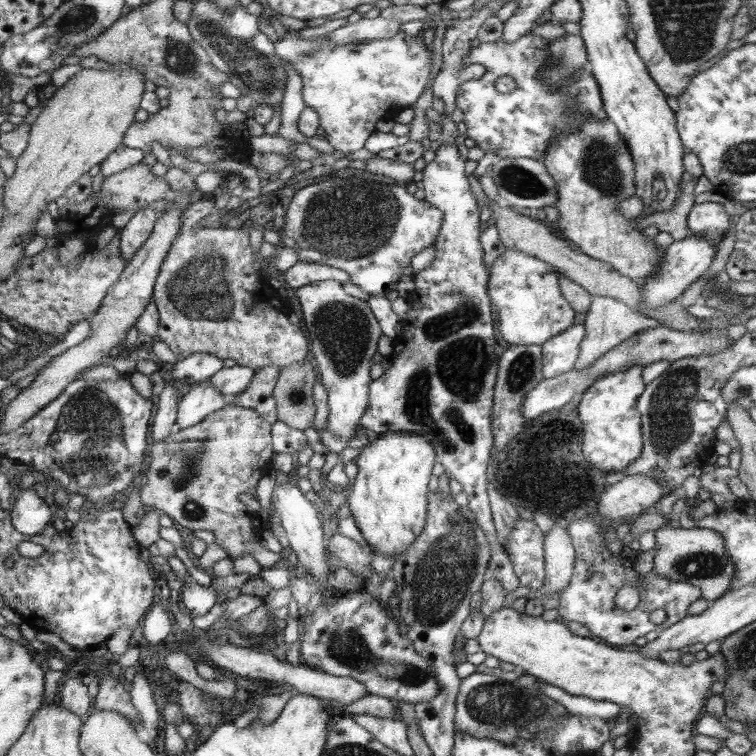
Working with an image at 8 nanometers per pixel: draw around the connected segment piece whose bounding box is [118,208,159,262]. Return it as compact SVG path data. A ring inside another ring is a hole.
M144 208L133 214L132 219L120 230L121 252L128 260L148 241L159 213L154 208Z

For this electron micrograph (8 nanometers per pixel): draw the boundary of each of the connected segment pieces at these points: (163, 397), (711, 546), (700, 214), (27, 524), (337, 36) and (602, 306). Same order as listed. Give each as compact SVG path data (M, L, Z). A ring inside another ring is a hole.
M174 380L165 383L165 387L158 398L157 415L153 422L153 440L162 441L170 433L174 432L176 427L177 404L183 397L183 386Z
M666 524L664 528L654 530L654 535L656 548L653 548L655 555L651 572L674 582L697 585L708 601L720 599L730 589L737 565L726 551L725 537L718 531L696 526L687 529L680 525Z
M716 202L694 204L687 219L687 226L691 235L703 237L718 245L730 226L730 216Z
M17 487L14 506L10 516L15 529L25 535L35 535L45 530L55 518L54 510L32 487L23 489Z
M363 18L354 23L348 23L336 30L330 30L326 37L332 43L340 45L356 43L360 41L375 41L392 38L400 31L403 21L384 18Z
M593 296L588 310L580 317L580 320L586 327L586 337L585 340L582 340L581 352L574 369L582 369L582 367L592 365L592 362L604 357L612 348L619 346L622 342L640 332L640 330L644 330L644 328L660 327L658 319L643 318L632 307L612 297Z

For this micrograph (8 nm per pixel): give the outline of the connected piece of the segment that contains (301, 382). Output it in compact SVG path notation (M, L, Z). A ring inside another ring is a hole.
M302 360L291 366L282 368L274 387L276 398L278 421L288 424L294 429L305 430L314 426L317 404L313 398L314 384L319 380L319 373L312 361Z

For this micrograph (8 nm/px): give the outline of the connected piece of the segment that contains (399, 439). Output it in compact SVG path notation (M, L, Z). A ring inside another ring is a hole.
M386 431L361 448L355 458L358 473L349 490L345 512L354 515L356 526L376 554L398 556L422 534L429 506L428 484L436 449L427 437L408 431Z

